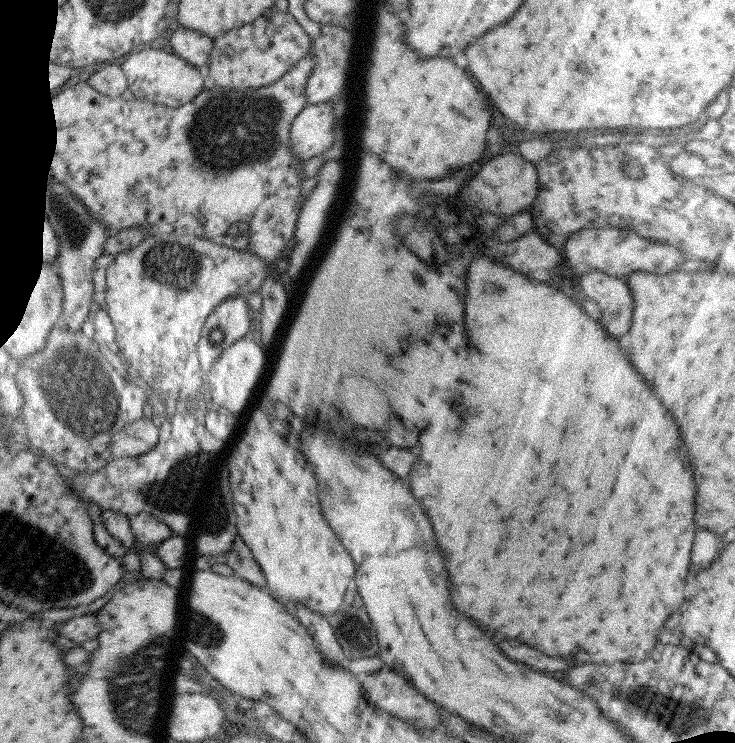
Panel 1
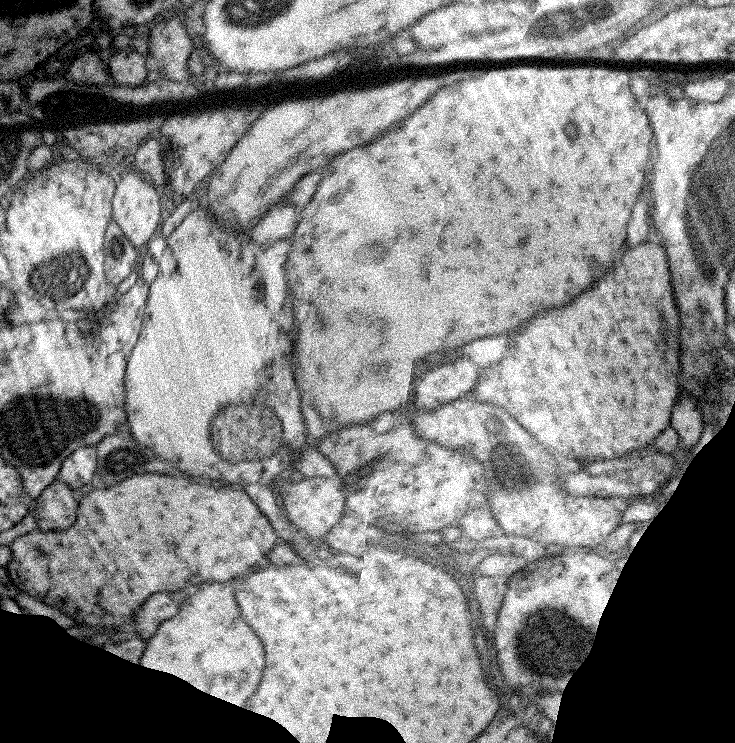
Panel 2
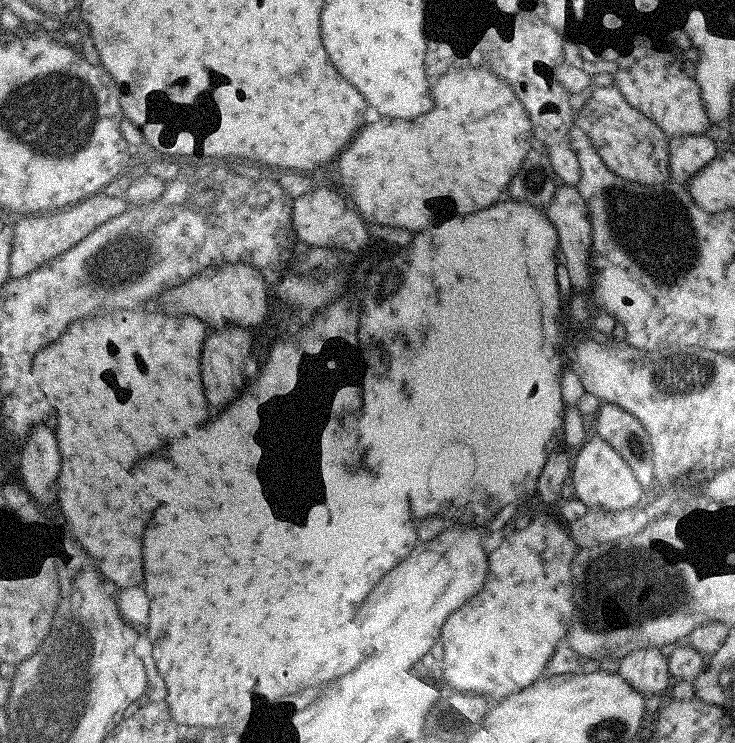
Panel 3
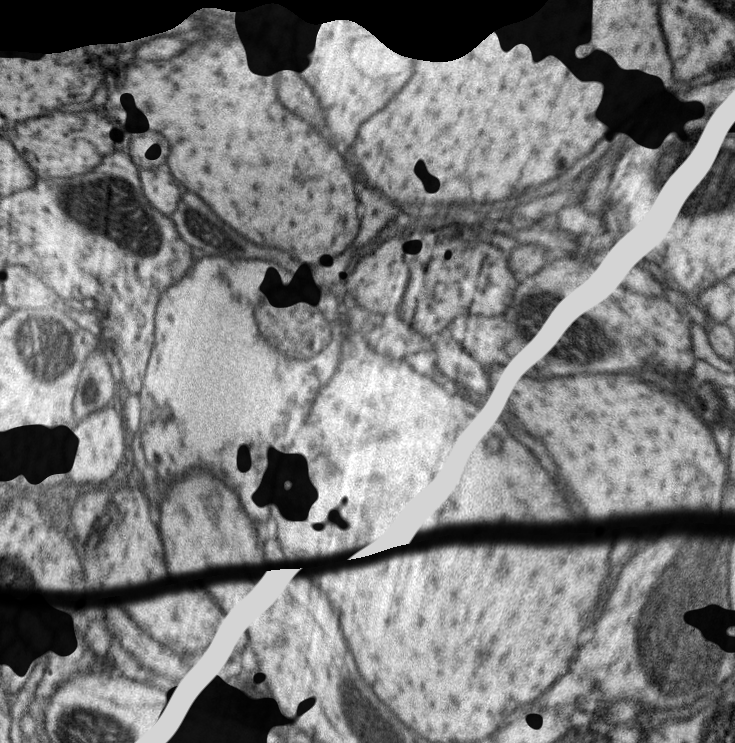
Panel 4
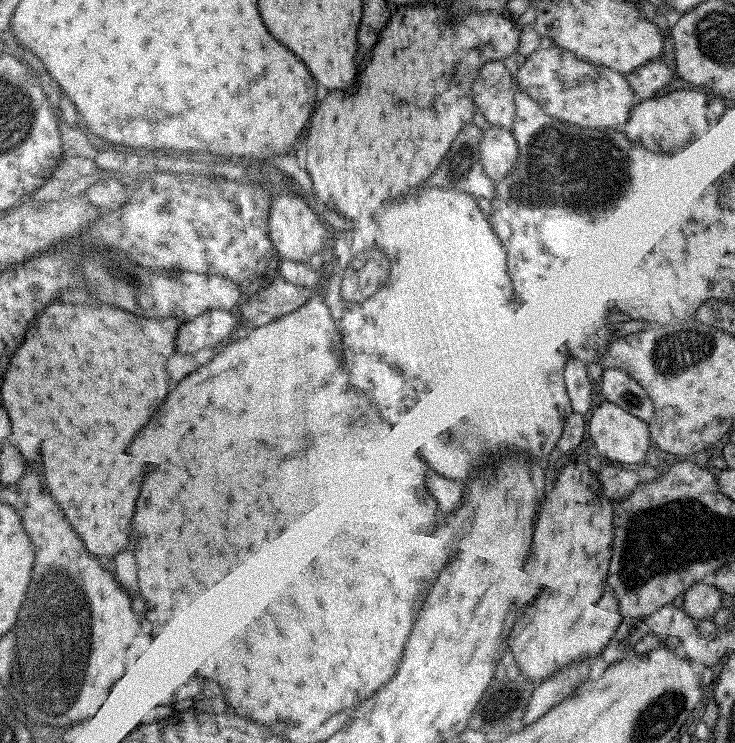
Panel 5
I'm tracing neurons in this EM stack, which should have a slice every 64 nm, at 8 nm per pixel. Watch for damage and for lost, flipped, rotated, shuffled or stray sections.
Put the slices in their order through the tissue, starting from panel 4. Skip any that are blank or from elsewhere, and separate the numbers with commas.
4, 2, 5, 1, 3

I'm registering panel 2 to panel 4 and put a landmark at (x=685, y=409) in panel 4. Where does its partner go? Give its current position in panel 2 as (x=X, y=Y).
(x=621, y=457)

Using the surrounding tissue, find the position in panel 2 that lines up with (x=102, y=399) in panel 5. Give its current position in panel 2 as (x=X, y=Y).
(x=572, y=363)

